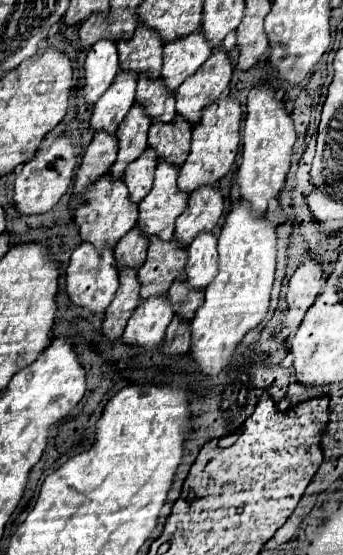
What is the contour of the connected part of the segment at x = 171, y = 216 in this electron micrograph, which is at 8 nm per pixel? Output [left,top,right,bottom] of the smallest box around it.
[138,162,188,240]

